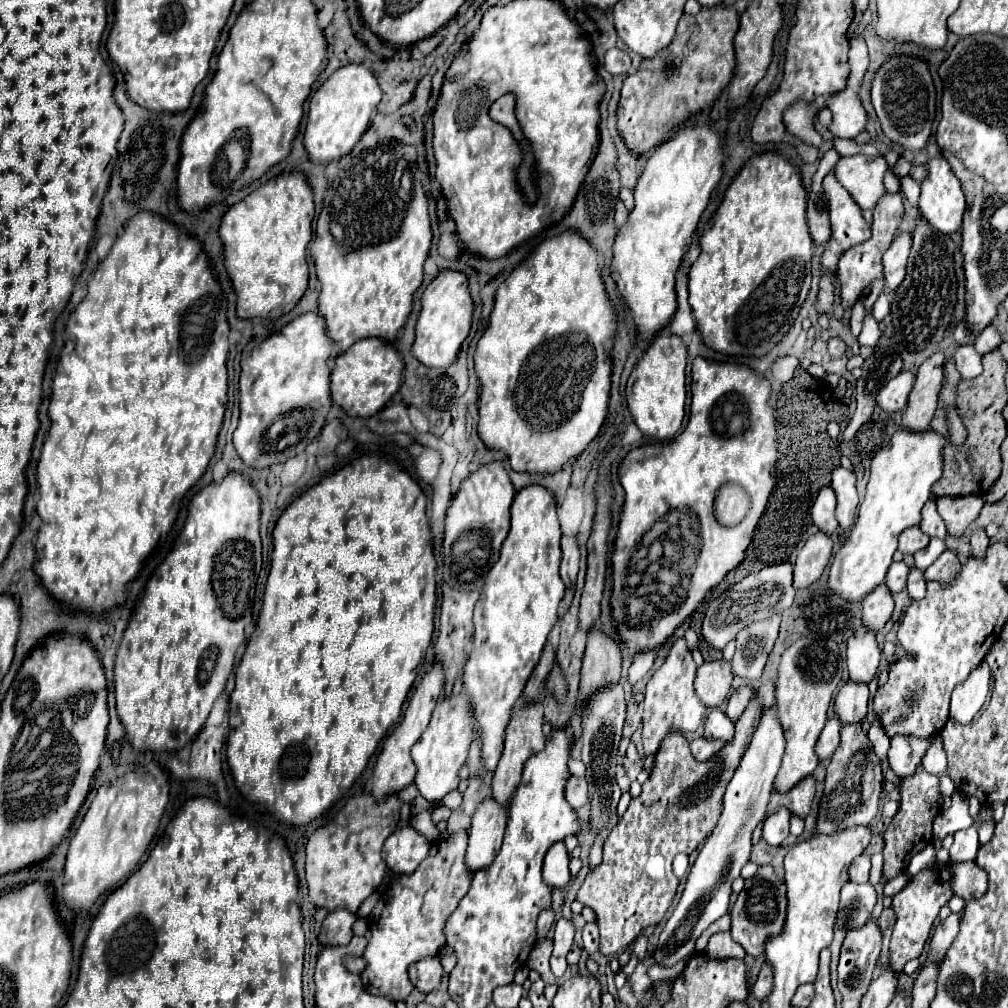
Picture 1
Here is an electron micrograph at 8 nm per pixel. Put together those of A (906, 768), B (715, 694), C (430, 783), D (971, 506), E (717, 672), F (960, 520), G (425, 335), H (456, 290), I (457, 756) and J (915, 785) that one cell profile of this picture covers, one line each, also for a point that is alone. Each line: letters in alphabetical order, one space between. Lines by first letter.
A
B E
C I
D F
G H
J

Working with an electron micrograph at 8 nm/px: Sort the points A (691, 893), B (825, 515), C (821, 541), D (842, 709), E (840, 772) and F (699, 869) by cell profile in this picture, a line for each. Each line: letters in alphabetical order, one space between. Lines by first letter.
A F
B
C
D
E

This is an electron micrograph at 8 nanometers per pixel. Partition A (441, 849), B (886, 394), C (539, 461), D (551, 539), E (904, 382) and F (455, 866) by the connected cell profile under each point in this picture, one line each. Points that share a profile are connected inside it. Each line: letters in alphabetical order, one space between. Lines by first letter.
A F
B E
C
D

